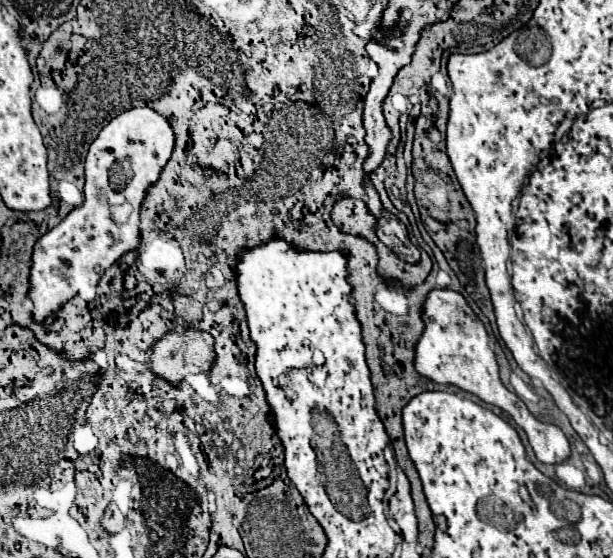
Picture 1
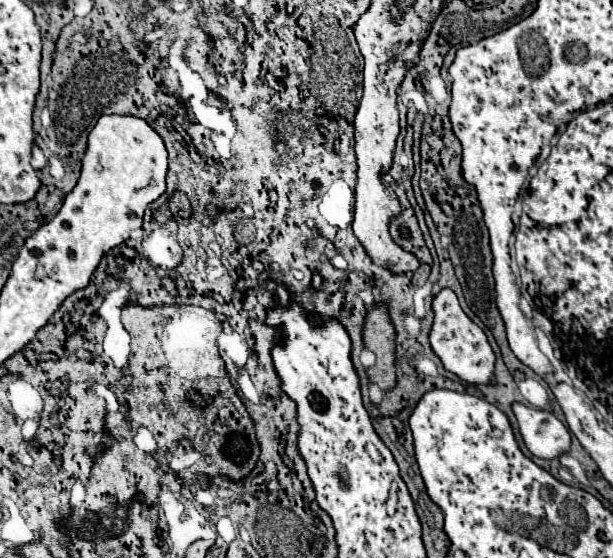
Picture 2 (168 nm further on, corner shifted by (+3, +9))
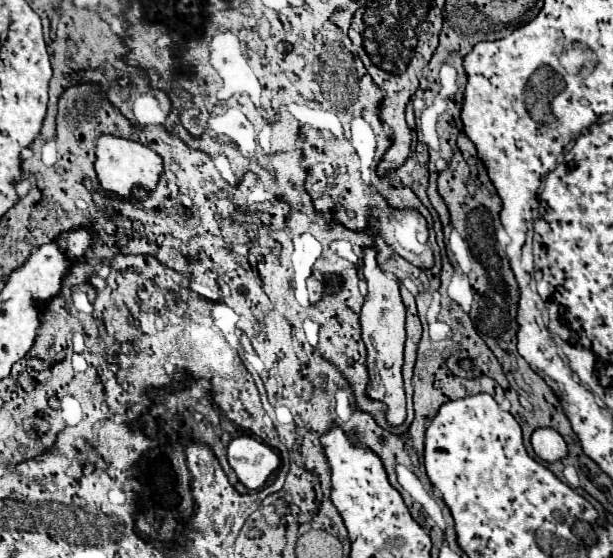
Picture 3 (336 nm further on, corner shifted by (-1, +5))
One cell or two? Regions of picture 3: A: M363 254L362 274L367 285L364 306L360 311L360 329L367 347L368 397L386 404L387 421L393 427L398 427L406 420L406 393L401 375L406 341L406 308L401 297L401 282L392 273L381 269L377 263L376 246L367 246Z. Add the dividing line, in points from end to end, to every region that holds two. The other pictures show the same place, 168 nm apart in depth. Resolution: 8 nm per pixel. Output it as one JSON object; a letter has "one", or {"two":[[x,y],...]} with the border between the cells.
{"A":"one"}

